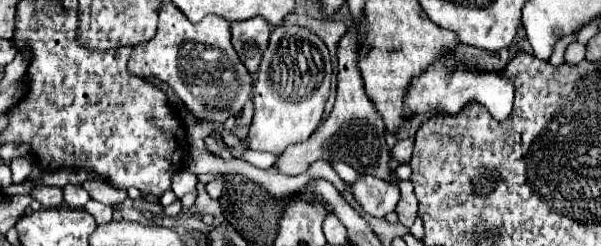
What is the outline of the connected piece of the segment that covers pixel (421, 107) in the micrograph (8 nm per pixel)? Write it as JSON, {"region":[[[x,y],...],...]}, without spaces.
{"region":[[[452,56],[438,58],[420,78],[414,80],[410,92],[406,96],[406,112],[410,116],[416,114],[436,114],[436,112],[452,112],[456,114],[462,110],[468,102],[480,102],[488,108],[488,112],[496,120],[506,120],[506,116],[512,112],[512,100],[514,100],[514,86],[510,80],[504,80],[498,72],[478,72],[472,70],[460,62],[456,62]]]}

